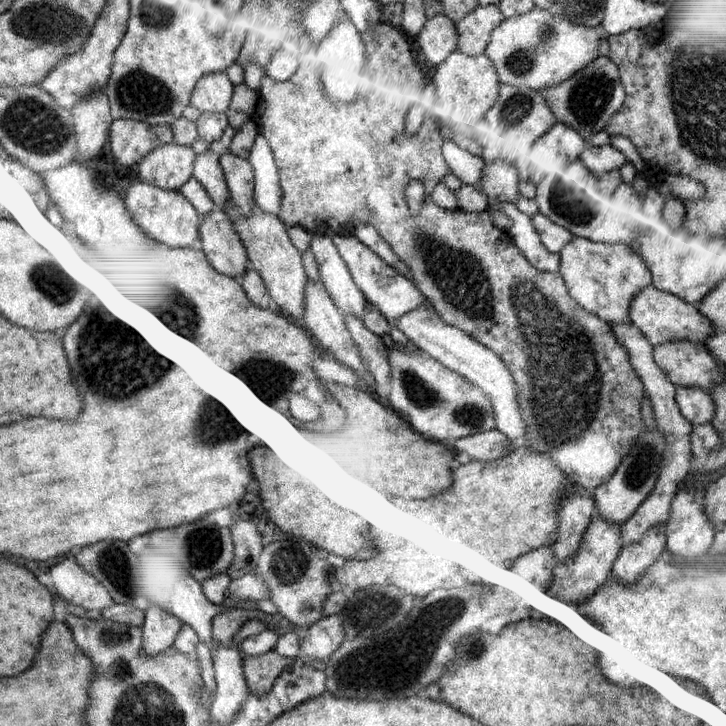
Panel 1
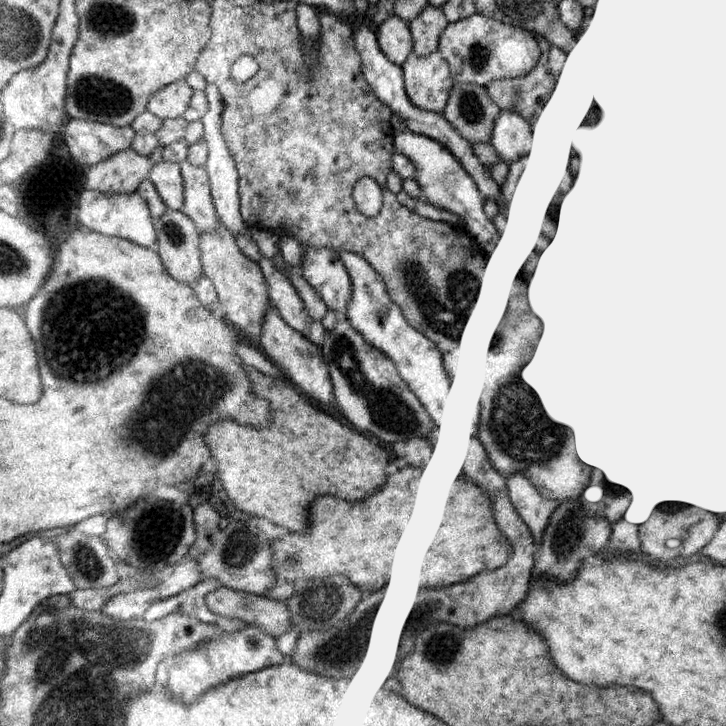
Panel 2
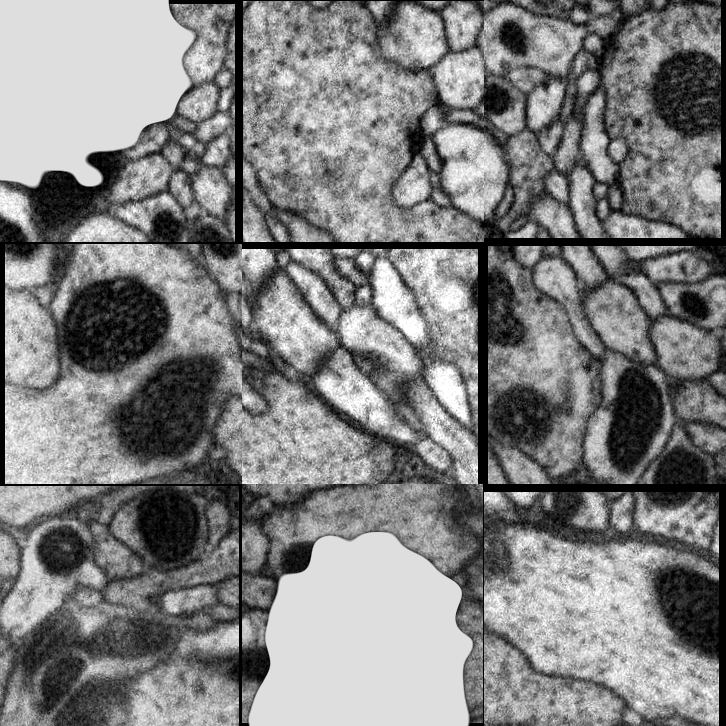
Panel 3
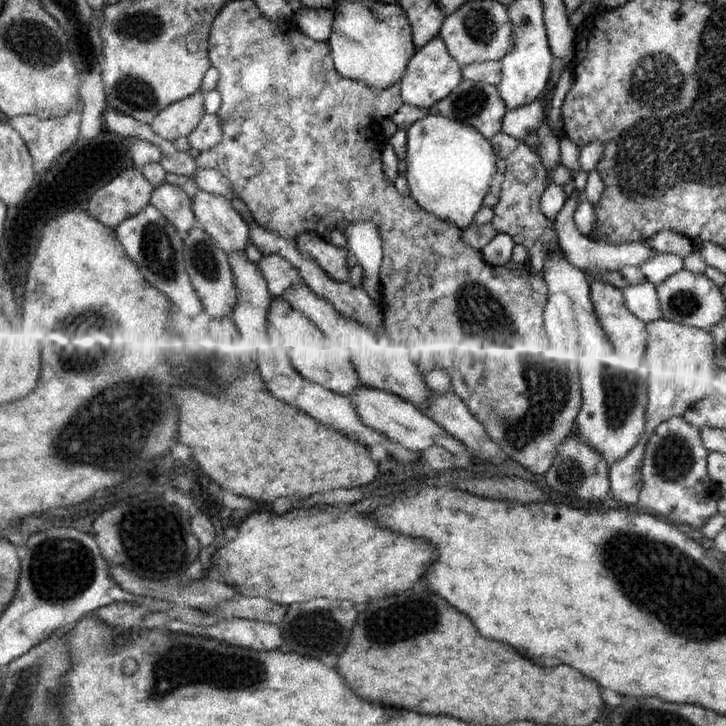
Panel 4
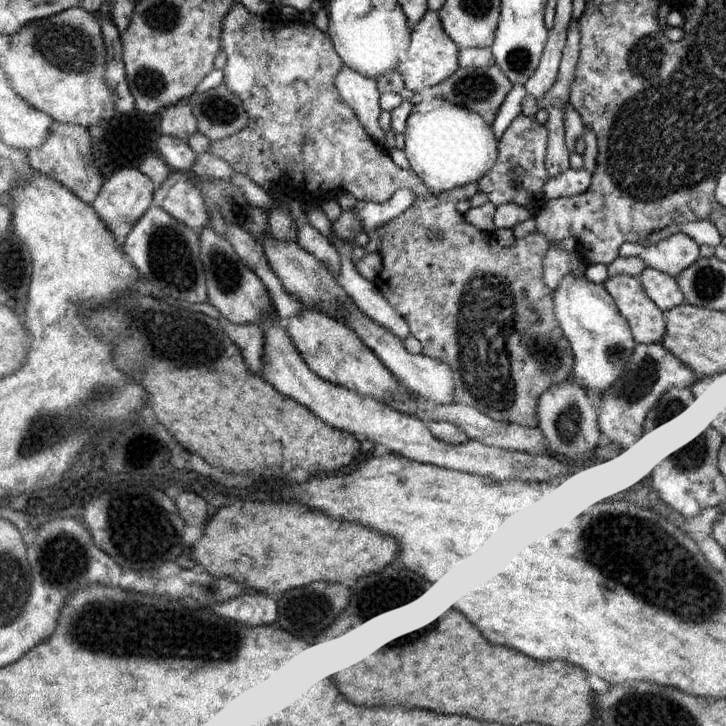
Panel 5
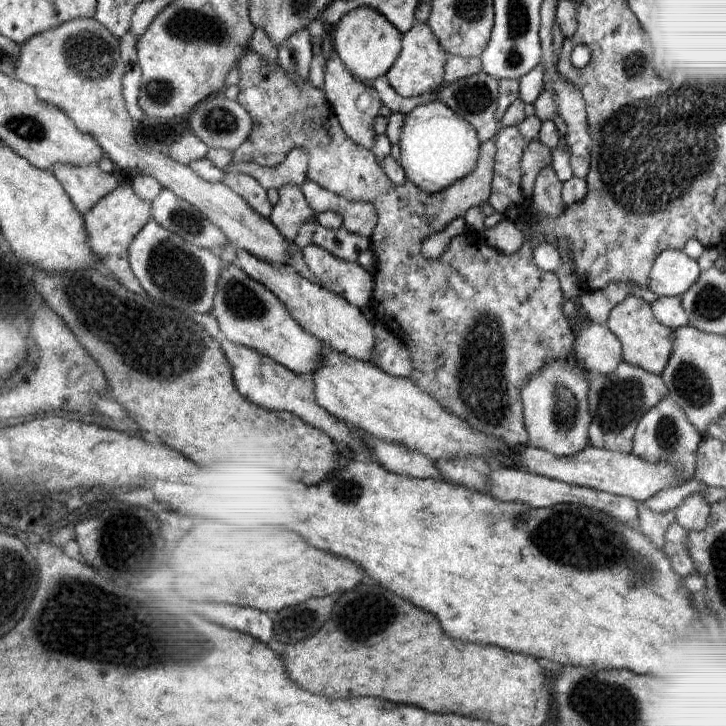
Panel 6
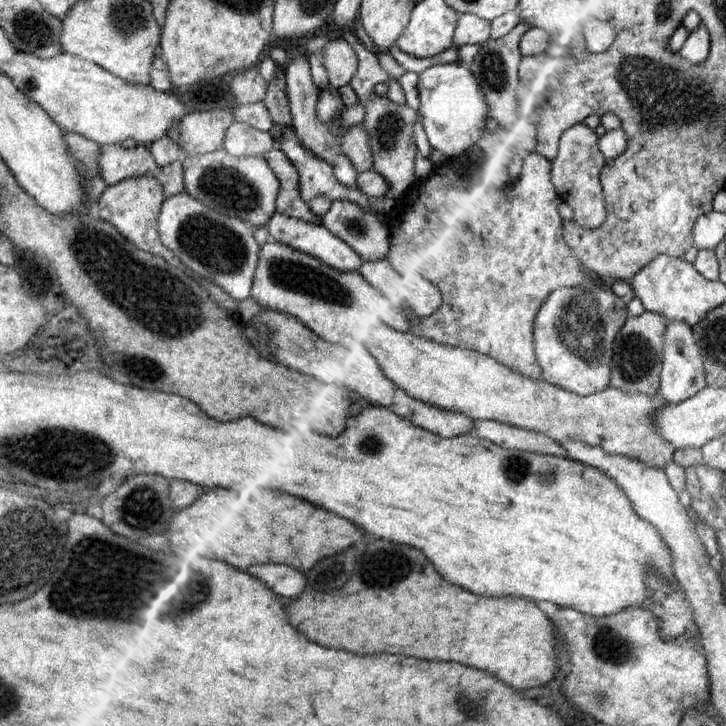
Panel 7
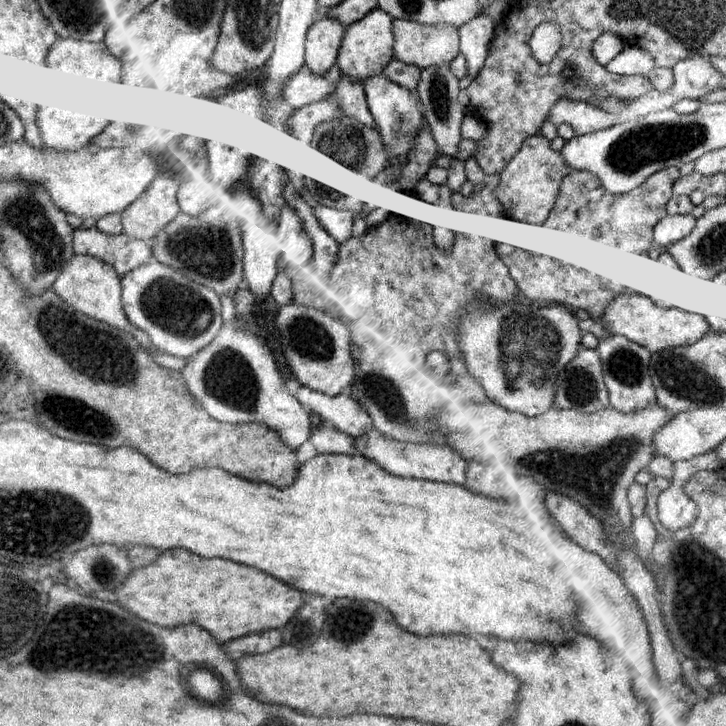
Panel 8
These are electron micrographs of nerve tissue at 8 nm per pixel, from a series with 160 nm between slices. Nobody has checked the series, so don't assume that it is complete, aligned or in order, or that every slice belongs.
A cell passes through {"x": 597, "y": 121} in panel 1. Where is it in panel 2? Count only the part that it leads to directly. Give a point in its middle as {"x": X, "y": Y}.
{"x": 534, "y": 97}

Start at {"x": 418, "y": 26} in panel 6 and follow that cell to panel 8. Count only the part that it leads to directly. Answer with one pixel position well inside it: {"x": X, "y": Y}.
{"x": 369, "y": 46}

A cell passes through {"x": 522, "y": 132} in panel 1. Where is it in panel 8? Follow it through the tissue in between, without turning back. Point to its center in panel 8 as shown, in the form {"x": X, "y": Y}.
{"x": 437, "y": 92}

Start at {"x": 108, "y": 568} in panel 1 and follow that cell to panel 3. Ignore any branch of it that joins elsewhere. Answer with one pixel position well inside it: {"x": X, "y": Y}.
{"x": 117, "y": 562}

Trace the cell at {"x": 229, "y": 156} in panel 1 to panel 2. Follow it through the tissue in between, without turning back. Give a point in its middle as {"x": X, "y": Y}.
{"x": 200, "y": 207}

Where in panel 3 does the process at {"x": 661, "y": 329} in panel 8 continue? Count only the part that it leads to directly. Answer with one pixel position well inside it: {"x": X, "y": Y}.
{"x": 623, "y": 326}

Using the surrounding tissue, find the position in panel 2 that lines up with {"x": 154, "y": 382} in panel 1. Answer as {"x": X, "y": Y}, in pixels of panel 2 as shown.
{"x": 124, "y": 366}

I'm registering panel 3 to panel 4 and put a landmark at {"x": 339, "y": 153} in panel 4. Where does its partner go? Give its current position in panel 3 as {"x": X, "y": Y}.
{"x": 366, "y": 148}

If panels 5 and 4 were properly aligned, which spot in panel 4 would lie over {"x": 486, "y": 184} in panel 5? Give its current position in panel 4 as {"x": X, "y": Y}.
{"x": 481, "y": 198}

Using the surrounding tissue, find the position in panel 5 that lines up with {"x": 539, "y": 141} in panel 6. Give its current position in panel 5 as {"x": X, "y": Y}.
{"x": 539, "y": 127}

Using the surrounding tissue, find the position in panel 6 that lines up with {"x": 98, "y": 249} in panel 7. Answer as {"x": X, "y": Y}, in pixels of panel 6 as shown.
{"x": 70, "y": 284}

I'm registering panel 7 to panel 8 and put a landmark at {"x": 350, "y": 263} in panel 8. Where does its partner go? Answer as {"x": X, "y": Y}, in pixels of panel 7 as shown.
{"x": 394, "y": 226}

